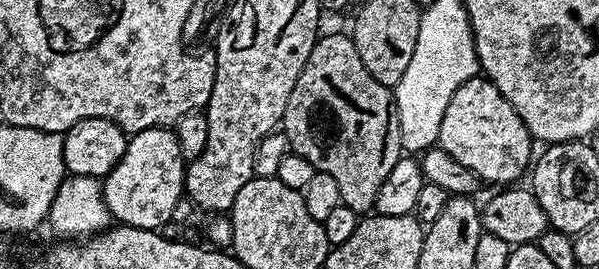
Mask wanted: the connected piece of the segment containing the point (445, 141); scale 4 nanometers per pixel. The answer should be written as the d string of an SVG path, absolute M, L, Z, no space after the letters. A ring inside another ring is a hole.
M481 74L463 82L463 86L455 90L455 98L447 102L437 144L484 183L486 180L489 184L497 184L493 186L509 186L520 181L517 179L524 172L526 175L535 156L535 141L529 134L529 127L519 118L515 106L511 106L511 102Z

